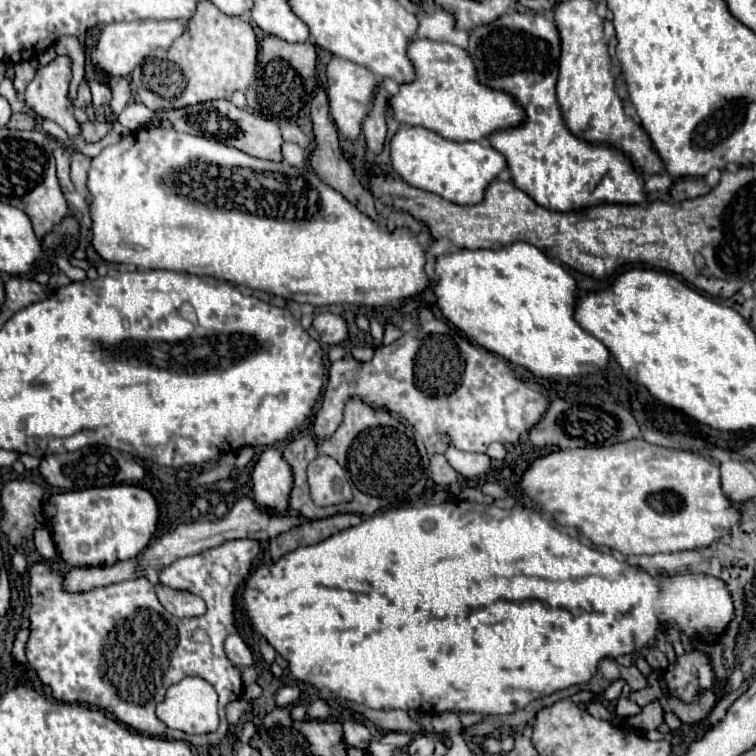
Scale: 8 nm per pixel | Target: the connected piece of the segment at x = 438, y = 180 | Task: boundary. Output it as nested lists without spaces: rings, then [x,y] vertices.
[[[401,127],[391,143],[393,169],[413,187],[441,195],[459,205],[473,205],[483,199],[487,185],[507,165],[505,157],[491,145],[479,141],[449,141],[425,127]]]

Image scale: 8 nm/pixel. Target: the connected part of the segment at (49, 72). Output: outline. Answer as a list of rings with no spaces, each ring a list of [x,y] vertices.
[[[59,55],[35,73],[35,79],[27,85],[25,101],[37,115],[41,115],[49,121],[55,121],[73,139],[73,137],[81,135],[81,125],[73,115],[73,101],[69,97],[69,83],[71,83],[71,57],[69,55]]]

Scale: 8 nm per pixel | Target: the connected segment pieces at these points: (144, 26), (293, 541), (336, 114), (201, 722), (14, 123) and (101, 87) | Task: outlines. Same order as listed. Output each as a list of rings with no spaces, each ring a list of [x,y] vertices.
[[[131,21],[131,23],[109,23],[101,27],[101,35],[93,47],[89,47],[89,57],[95,67],[111,75],[113,79],[129,77],[131,71],[153,51],[153,49],[167,49],[171,43],[185,31],[181,21]]]
[[[339,513],[339,515],[327,517],[327,519],[317,519],[317,521],[307,519],[299,527],[293,527],[291,531],[281,533],[279,537],[275,537],[271,541],[271,545],[269,545],[271,559],[277,561],[285,553],[289,553],[301,545],[315,545],[315,543],[327,539],[329,535],[333,535],[335,531],[343,531],[357,523],[361,523],[361,517],[353,515],[353,513]]]
[[[333,57],[327,63],[325,75],[327,75],[327,95],[329,95],[329,105],[331,105],[331,115],[335,119],[335,125],[339,133],[343,133],[347,139],[357,139],[361,133],[361,121],[369,109],[377,79],[367,67],[355,65],[339,57]]]
[[[185,677],[185,679],[181,679],[179,683],[175,683],[173,687],[167,689],[165,701],[161,701],[157,705],[157,717],[169,729],[185,731],[189,735],[213,733],[217,729],[217,723],[219,723],[219,719],[217,719],[217,693],[201,677]]]
[[[15,113],[9,121],[11,129],[33,129],[33,119],[27,113]]]
[[[88,81],[92,96],[93,106],[96,109],[100,105],[108,104],[112,99],[110,88],[99,81]]]

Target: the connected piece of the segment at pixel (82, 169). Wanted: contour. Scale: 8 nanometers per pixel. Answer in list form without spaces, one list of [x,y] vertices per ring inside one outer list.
[[[73,151],[71,153],[71,181],[75,183],[77,191],[89,201],[89,193],[85,189],[85,181],[87,181],[87,171],[89,171],[89,165],[91,165],[91,157],[79,153],[79,151]]]

